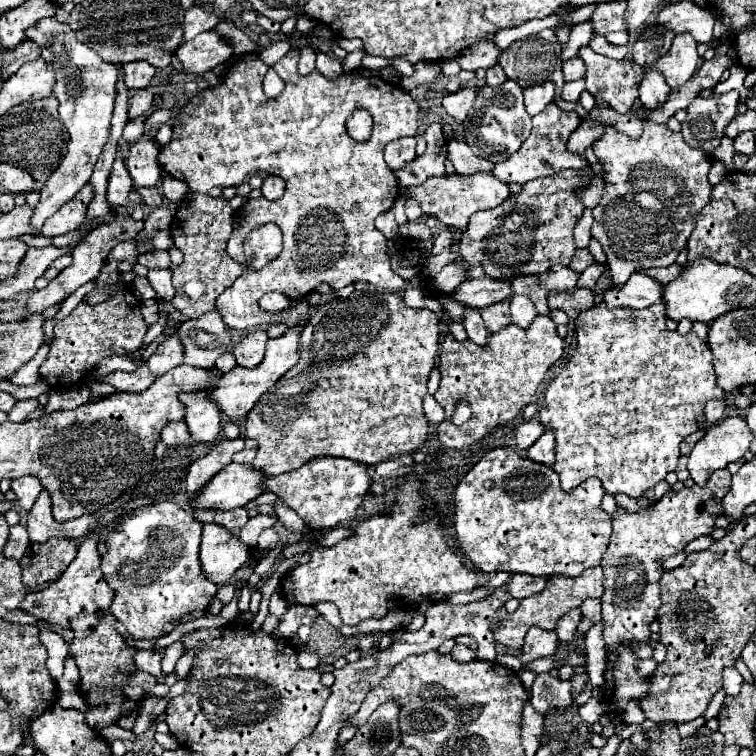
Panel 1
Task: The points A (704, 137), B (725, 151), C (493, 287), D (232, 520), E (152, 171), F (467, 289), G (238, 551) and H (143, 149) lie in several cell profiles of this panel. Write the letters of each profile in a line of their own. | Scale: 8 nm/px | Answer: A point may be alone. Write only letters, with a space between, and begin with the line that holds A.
A
B
C F
D
E H
G

